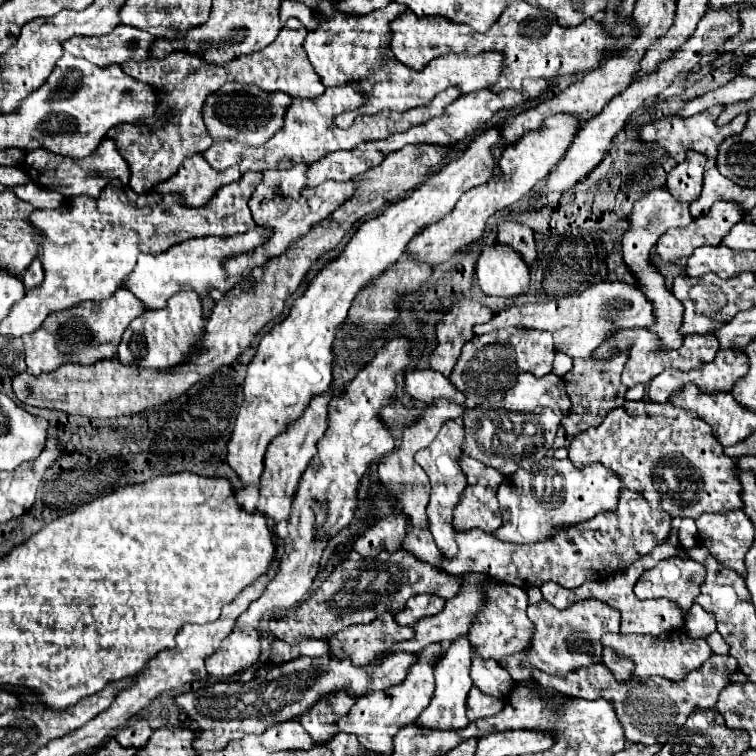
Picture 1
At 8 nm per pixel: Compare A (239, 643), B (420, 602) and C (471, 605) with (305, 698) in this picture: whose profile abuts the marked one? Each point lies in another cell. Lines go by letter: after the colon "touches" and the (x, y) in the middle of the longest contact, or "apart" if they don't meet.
A: touches (227, 679)
B: apart
C: touches (406, 650)

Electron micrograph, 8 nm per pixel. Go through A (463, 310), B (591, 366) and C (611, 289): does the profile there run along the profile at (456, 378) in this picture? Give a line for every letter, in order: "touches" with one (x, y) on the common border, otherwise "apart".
A: touches (459, 354)
B: touches (570, 369)
C: touches (531, 329)

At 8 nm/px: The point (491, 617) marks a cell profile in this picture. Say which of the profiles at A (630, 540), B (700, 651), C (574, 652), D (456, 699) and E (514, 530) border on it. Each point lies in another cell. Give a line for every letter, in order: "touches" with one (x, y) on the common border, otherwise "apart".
A: touches (508, 584)
B: apart
C: touches (530, 641)
D: touches (469, 641)
E: apart

